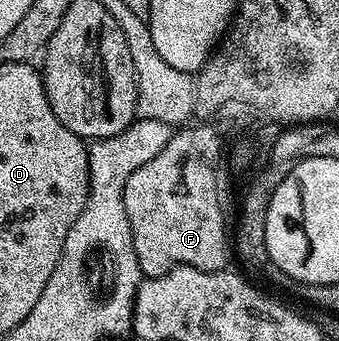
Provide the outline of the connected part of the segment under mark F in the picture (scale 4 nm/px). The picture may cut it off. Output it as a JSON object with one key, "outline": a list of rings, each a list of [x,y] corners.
{"outline":[[[187,124],[172,133],[169,144],[149,164],[141,164],[129,176],[125,212],[143,278],[156,278],[174,266],[222,270],[228,265],[229,222],[220,220],[219,210],[215,210],[216,174],[211,174],[211,162],[215,162],[211,124]]]}

